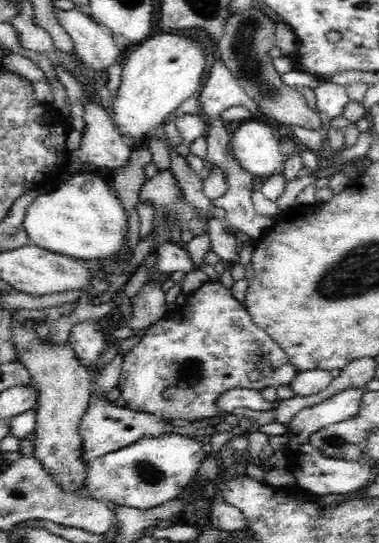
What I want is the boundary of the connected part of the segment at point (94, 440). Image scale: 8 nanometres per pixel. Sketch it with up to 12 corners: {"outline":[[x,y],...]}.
{"outline":[[90,397],[82,459],[164,437],[171,421]]}

